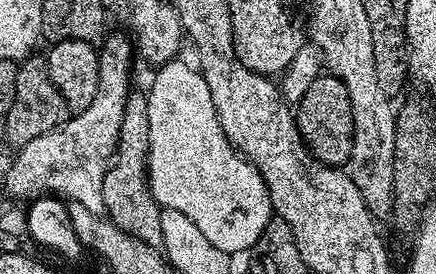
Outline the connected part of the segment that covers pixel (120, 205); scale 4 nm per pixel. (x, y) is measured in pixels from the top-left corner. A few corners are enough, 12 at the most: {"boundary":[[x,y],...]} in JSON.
{"boundary":[[125,103],[103,208],[121,231],[162,246],[147,185],[149,103]]}

